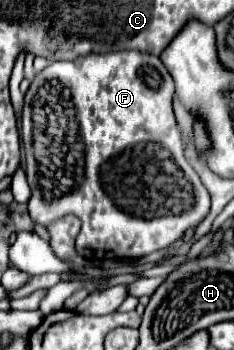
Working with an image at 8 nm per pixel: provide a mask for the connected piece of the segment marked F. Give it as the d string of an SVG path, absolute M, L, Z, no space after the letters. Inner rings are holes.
M122 50L122 52L108 52L108 54L86 54L80 56L74 62L68 60L60 60L60 62L52 62L48 68L42 70L42 80L40 82L48 82L50 78L60 80L66 88L70 88L72 92L72 102L76 106L76 118L78 118L78 126L80 126L80 136L82 136L82 144L84 144L84 154L52 154L50 146L46 144L30 144L26 146L26 176L28 176L28 184L32 188L32 198L28 202L28 212L30 218L34 222L40 222L42 226L50 224L50 220L56 220L60 214L74 214L80 218L82 222L82 230L76 238L76 248L78 254L82 254L84 258L114 258L114 260L126 260L126 258L140 258L146 256L150 252L168 248L170 244L174 244L176 240L180 240L188 228L196 228L210 212L210 194L204 188L202 180L198 178L198 174L194 172L194 168L186 162L184 158L184 144L182 144L182 136L174 118L174 110L172 110L172 98L174 98L174 82L172 76L168 74L166 66L162 64L162 60L158 56L152 54L144 54L138 50Z

